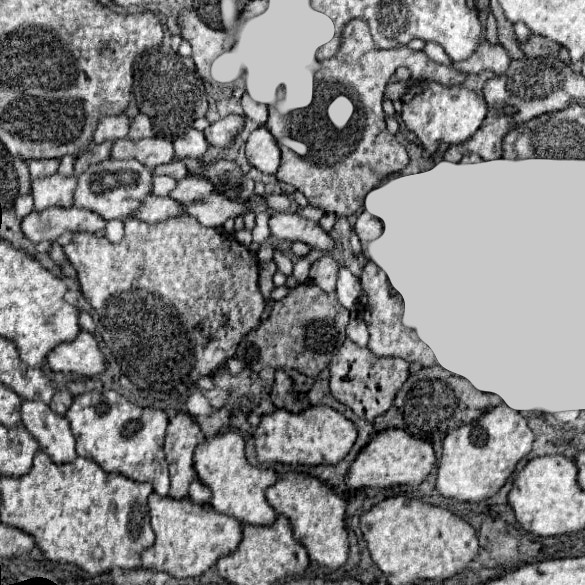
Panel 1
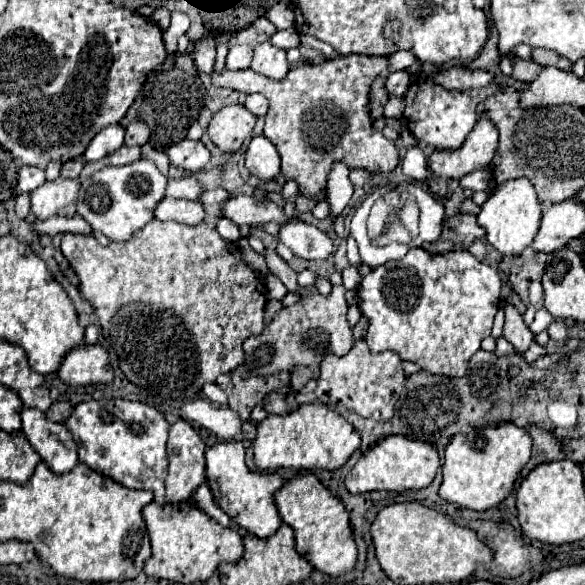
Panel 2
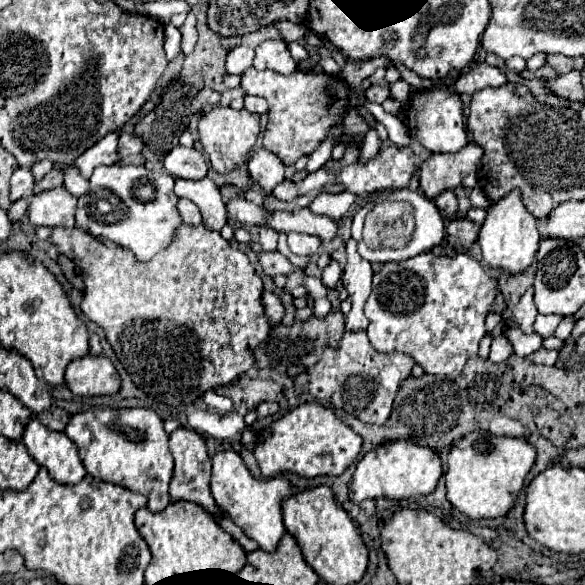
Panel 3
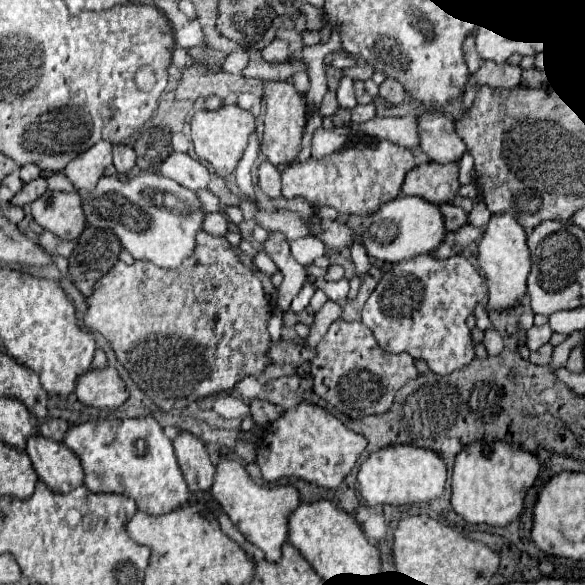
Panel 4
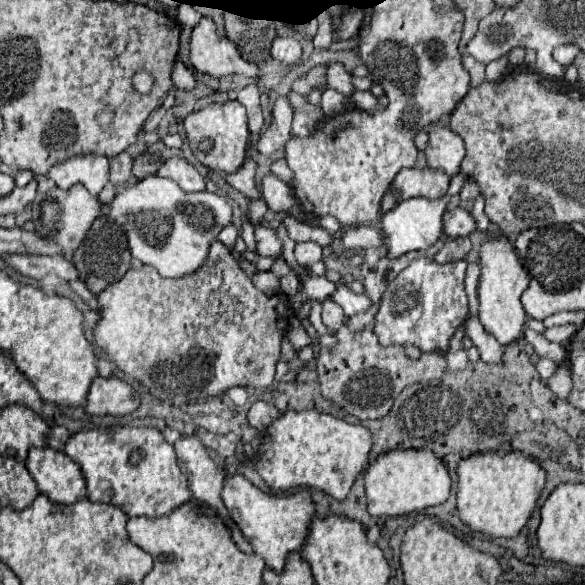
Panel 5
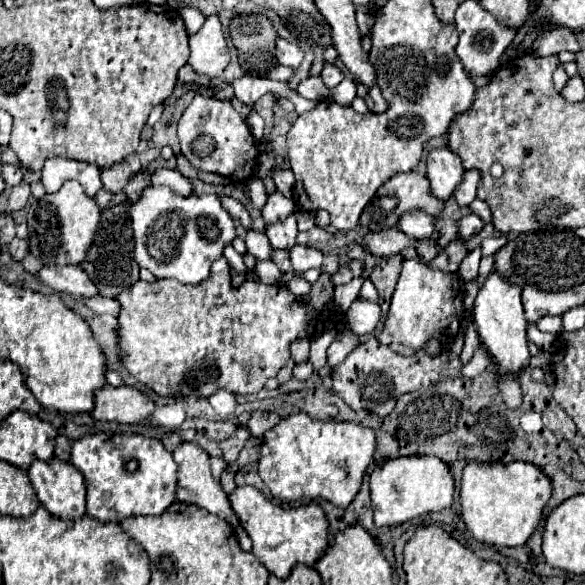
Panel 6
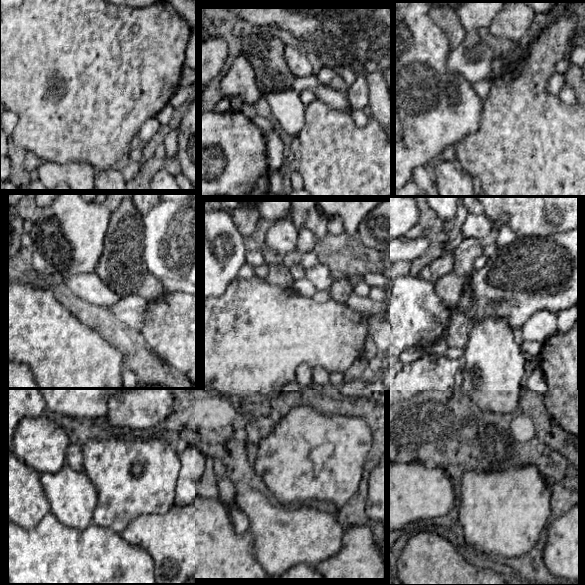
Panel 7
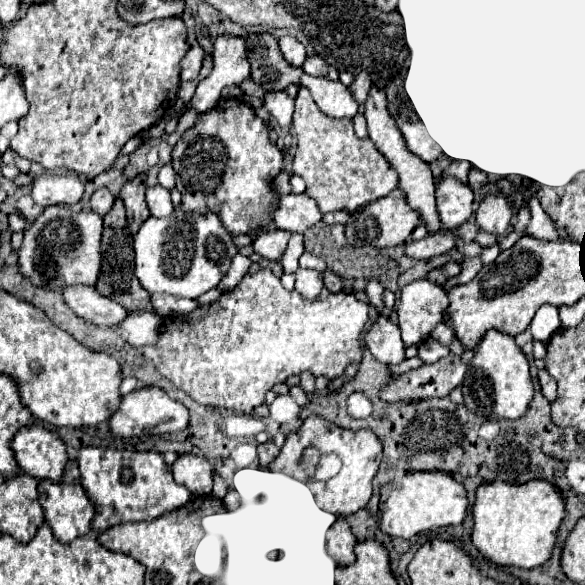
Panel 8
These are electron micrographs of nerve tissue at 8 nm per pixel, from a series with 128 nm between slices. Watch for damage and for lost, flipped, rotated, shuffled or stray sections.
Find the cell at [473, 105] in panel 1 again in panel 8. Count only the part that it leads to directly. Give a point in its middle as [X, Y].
[454, 199]

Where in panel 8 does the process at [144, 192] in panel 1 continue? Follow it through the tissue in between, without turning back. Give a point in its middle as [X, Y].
[186, 256]

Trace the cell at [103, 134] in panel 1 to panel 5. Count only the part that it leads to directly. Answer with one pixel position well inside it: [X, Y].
[93, 171]

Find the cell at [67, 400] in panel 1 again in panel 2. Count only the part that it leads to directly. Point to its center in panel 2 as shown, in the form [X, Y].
[60, 412]

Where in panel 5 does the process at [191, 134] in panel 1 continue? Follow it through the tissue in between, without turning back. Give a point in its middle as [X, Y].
[190, 179]

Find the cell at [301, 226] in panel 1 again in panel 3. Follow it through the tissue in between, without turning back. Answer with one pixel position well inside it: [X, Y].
[301, 245]

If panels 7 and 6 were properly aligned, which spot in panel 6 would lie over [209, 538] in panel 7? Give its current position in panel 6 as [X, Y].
[216, 545]

